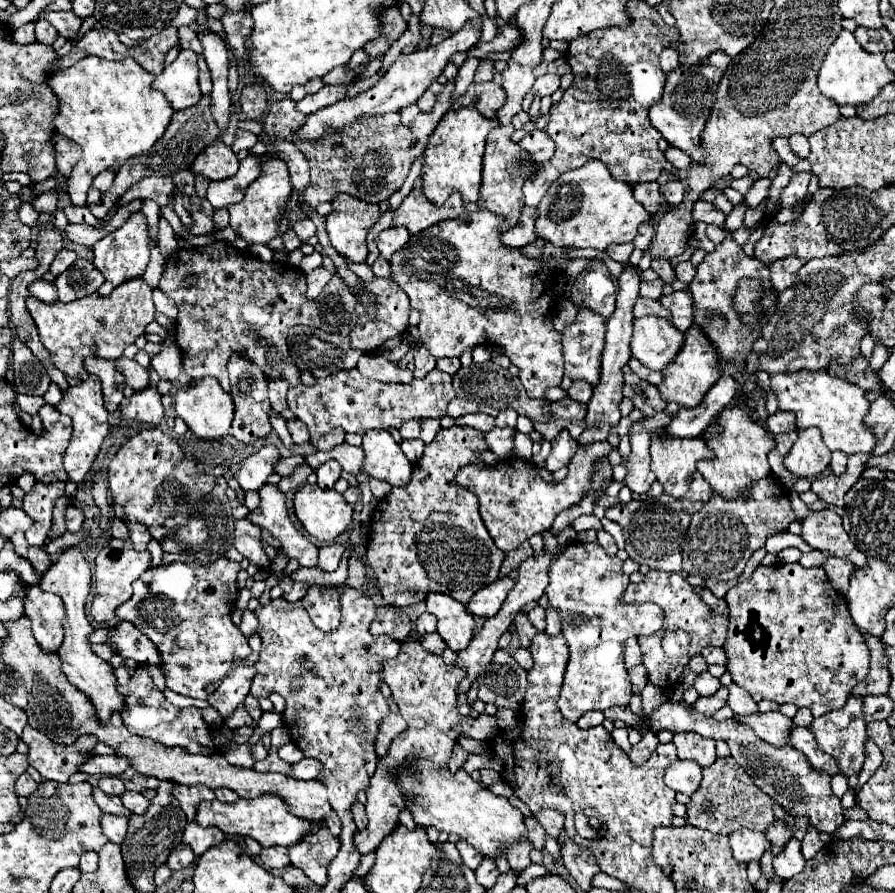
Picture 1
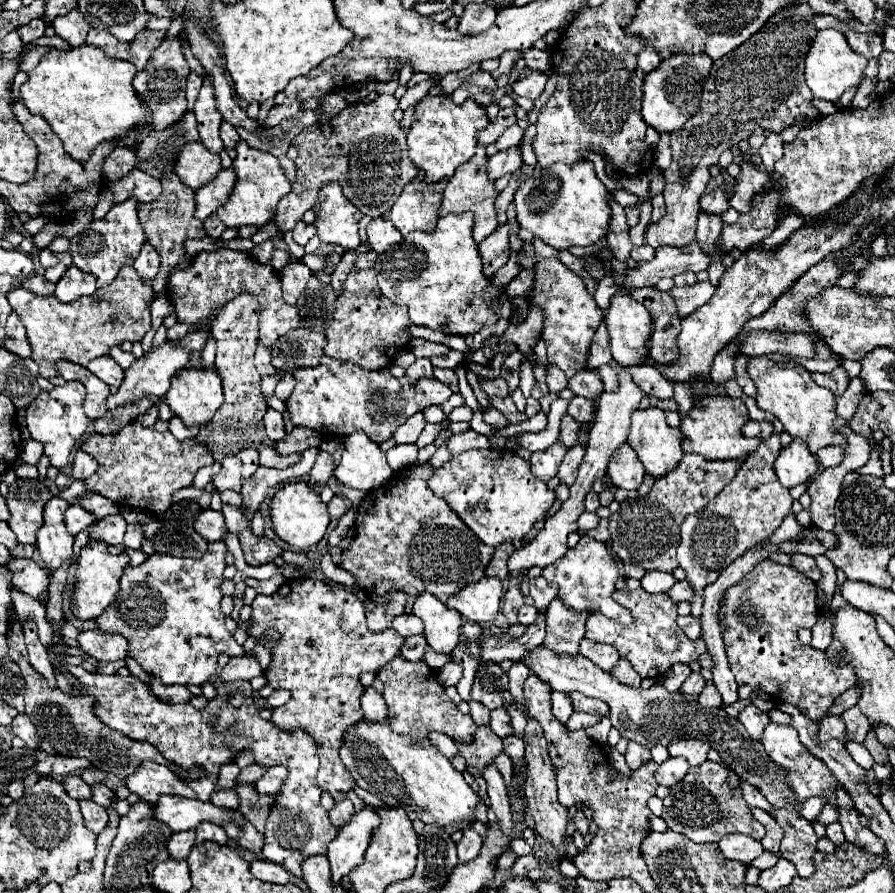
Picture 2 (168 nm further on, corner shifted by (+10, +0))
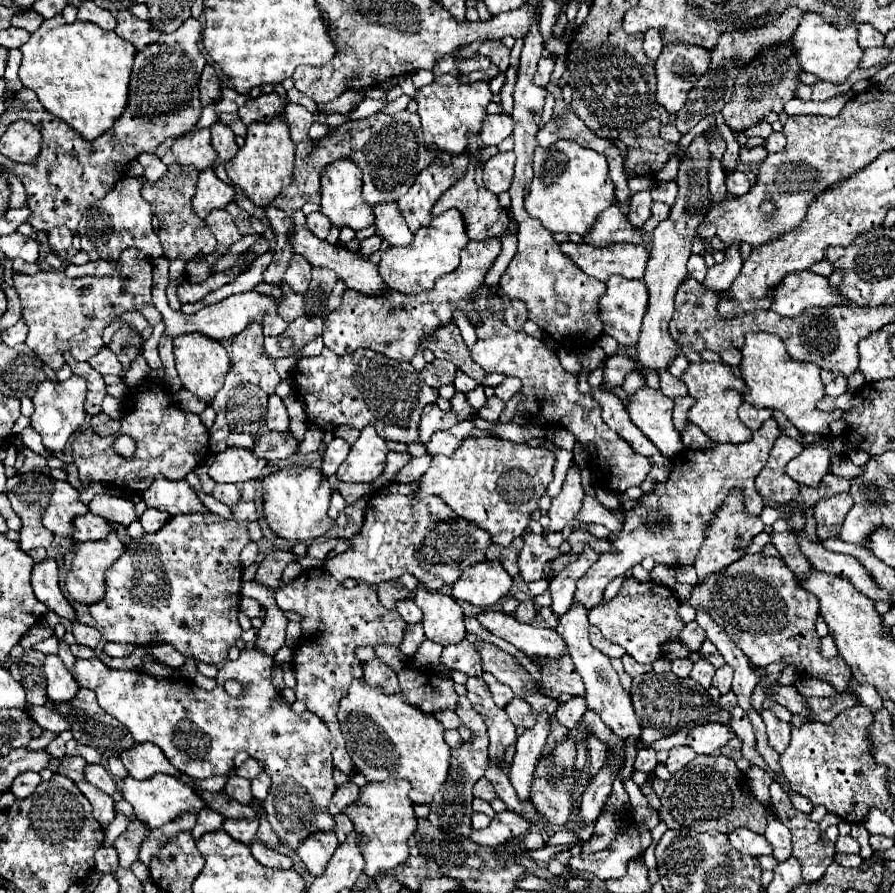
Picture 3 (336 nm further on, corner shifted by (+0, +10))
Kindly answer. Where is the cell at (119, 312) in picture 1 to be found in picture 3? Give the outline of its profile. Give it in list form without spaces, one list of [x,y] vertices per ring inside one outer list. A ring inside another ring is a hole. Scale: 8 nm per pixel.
[[[135,247],[121,253],[117,263],[117,275],[113,277],[87,275],[71,279],[63,271],[41,271],[37,275],[15,273],[13,287],[21,299],[21,317],[29,327],[25,343],[53,371],[59,371],[65,365],[65,351],[69,351],[77,361],[91,359],[103,347],[103,329],[125,311],[141,311],[151,325],[161,321],[159,311],[151,303],[151,277],[151,259]]]

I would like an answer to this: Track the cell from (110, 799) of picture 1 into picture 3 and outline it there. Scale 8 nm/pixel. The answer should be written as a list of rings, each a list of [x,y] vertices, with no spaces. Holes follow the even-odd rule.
[[[65,755],[65,757],[59,761],[57,773],[69,777],[71,781],[81,781],[81,779],[83,779],[83,769],[85,769],[85,765],[87,765],[87,763],[85,763],[83,757],[69,757],[69,755]]]

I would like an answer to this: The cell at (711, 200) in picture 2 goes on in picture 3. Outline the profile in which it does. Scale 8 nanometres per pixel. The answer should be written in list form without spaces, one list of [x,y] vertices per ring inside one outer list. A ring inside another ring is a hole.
[[[735,171],[727,177],[727,191],[737,196],[742,196],[751,189],[752,185],[747,179],[745,173],[741,171]]]

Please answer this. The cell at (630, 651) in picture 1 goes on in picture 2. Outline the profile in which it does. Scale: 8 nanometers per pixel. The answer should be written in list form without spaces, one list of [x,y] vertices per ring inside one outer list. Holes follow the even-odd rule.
[[[583,639],[581,641],[581,655],[585,655],[587,659],[591,659],[603,671],[611,671],[617,665],[617,661],[621,659],[619,651],[613,645],[593,643],[589,639]]]

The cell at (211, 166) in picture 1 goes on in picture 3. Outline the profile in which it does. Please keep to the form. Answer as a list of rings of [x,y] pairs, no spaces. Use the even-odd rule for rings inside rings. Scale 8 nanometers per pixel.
[[[199,129],[195,133],[187,133],[187,135],[181,135],[179,139],[175,139],[175,143],[161,157],[161,161],[165,165],[171,165],[171,163],[193,165],[195,169],[203,171],[213,165],[215,155],[217,153],[211,145],[211,131]]]

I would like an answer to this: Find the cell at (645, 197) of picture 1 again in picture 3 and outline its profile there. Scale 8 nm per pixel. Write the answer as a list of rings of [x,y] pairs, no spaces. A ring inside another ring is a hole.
[[[641,191],[641,193],[635,193],[631,197],[631,211],[629,211],[629,221],[633,227],[641,229],[643,223],[651,217],[651,193],[649,191]]]

